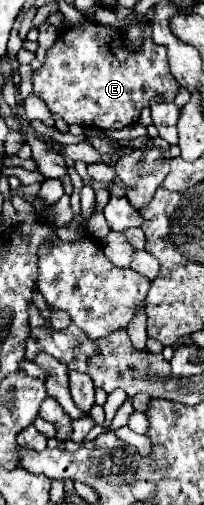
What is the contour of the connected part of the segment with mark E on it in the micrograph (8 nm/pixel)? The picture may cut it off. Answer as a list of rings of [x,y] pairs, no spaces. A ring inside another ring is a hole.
[[[85,22],[83,28],[65,28],[61,30],[55,44],[47,50],[45,64],[33,72],[33,86],[35,94],[45,100],[53,114],[59,114],[69,126],[79,124],[87,128],[101,128],[101,130],[119,130],[139,120],[141,110],[149,104],[153,96],[163,96],[165,100],[173,102],[177,94],[177,80],[169,72],[169,58],[167,48],[157,46],[149,40],[149,26],[145,30],[143,46],[137,54],[129,54],[123,46],[123,36],[113,32],[109,26],[97,22]]]

